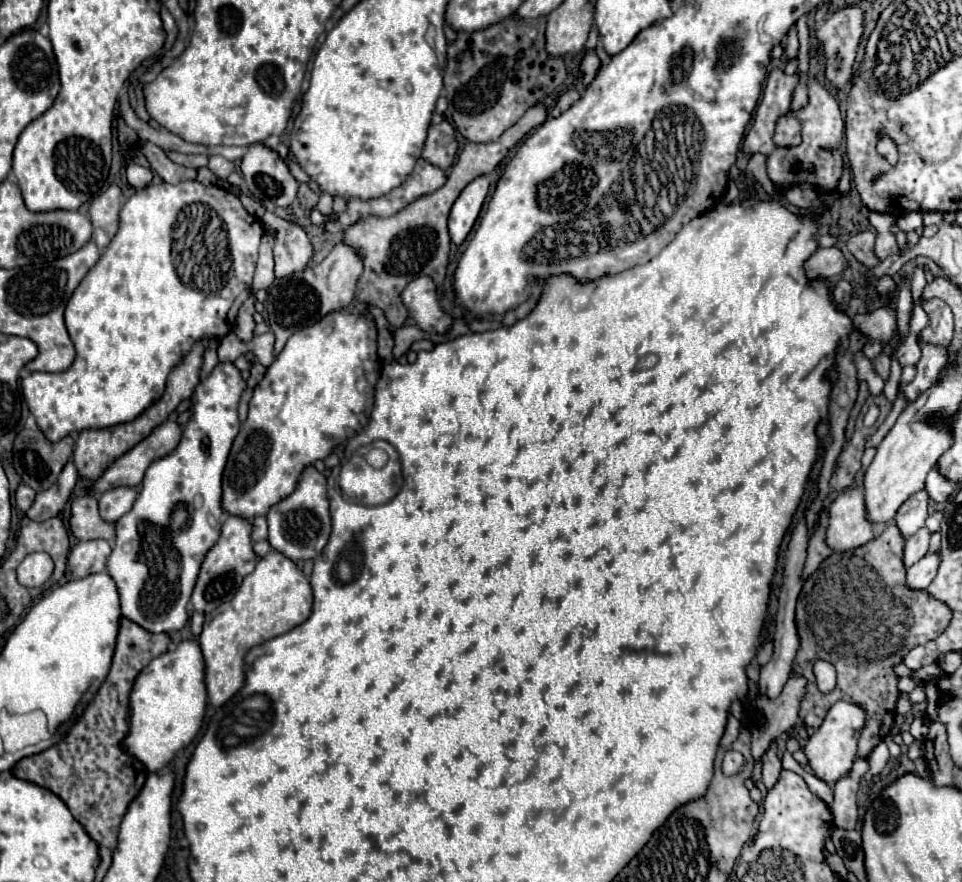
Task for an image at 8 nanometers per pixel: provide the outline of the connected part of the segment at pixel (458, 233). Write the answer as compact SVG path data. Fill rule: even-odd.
M477 177L473 179L459 195L455 201L451 215L449 215L449 235L455 245L461 245L469 231L473 229L479 211L483 207L483 201L489 193L489 179L487 177Z

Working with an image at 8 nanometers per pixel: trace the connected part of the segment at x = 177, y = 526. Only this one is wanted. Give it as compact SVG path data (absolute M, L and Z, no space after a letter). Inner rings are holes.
M217 363L213 373L195 387L195 393L191 397L193 417L185 425L179 447L171 455L151 463L143 479L143 489L133 503L133 509L117 521L117 545L109 557L109 573L119 589L123 617L135 621L149 633L179 631L189 621L187 603L197 581L199 565L203 563L207 549L211 549L211 545L219 541L223 517L223 505L219 505L219 497L223 495L221 479L231 443L239 433L237 403L243 389L245 381L241 379L241 373L233 367L233 363Z

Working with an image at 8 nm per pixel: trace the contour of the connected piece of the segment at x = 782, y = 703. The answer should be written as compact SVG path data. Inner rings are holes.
M791 673L789 681L785 683L785 689L775 701L765 701L763 697L757 697L757 709L765 713L767 723L763 729L759 729L759 739L753 741L751 745L755 759L761 759L767 745L775 737L791 731L791 727L797 723L799 701L803 699L805 687L807 687L807 679L799 677L799 673Z

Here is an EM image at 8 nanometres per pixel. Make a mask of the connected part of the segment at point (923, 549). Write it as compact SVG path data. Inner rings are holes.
M923 527L923 529L919 529L919 533L915 533L915 535L911 535L907 539L907 543L905 543L905 557L903 557L905 567L911 567L915 561L919 561L927 553L929 537L931 537L929 529Z

